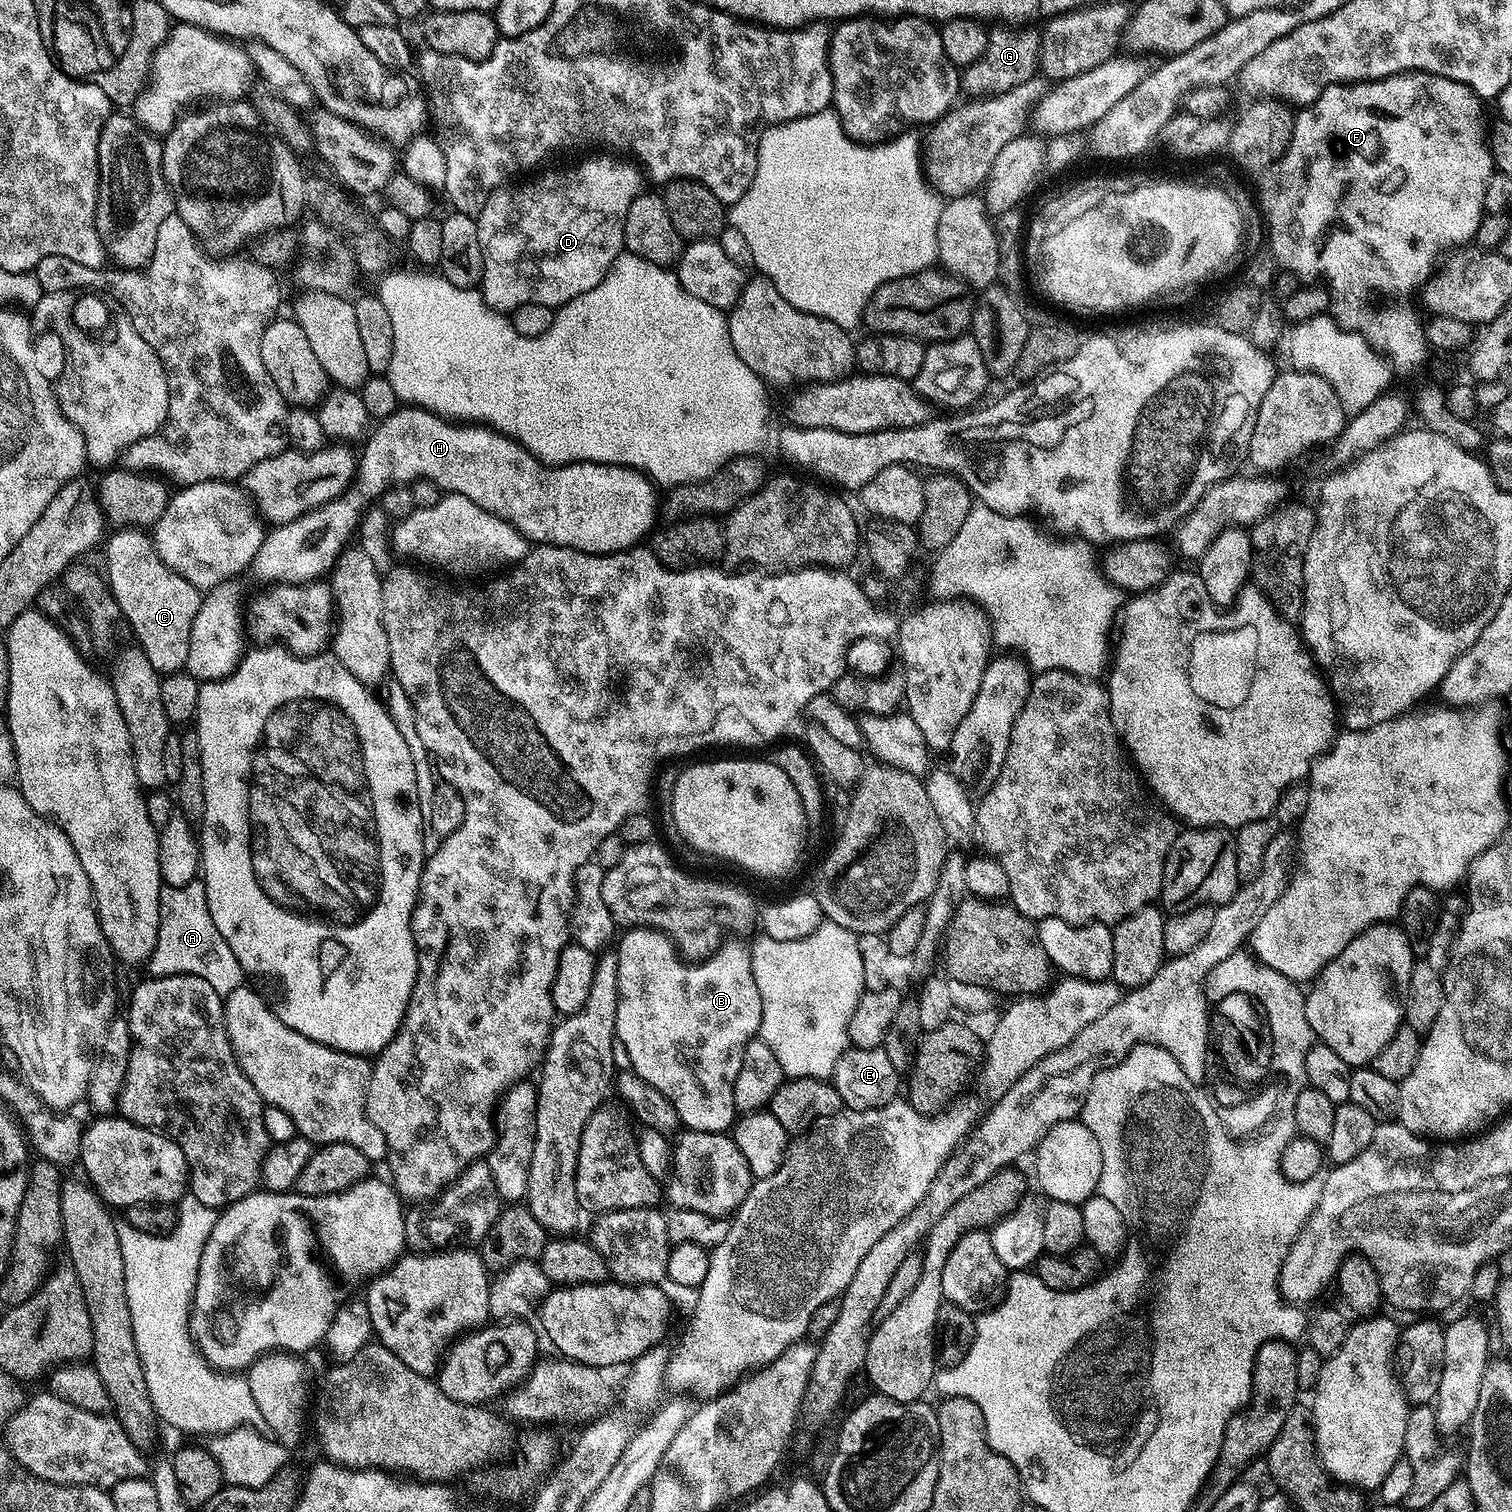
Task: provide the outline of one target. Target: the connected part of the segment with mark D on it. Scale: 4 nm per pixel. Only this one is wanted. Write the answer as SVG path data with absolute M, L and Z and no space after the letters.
M592 160L589 164L544 172L521 184L512 182L491 192L476 217L484 255L482 295L488 307L501 314L511 314L523 304L541 304L556 310L586 294L586 290L594 290L621 255L626 214L646 181L645 173L632 164L599 164Z

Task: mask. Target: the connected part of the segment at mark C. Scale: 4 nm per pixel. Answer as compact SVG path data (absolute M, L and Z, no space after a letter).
M121 527L112 537L107 537L103 545L104 556L108 559L108 574L106 572L106 583L112 592L113 598L117 600L120 607L120 616L128 619L132 632L136 635L135 643L144 651L150 666L161 674L179 672L187 665L190 654L190 630L194 626L194 618L200 609L202 599L201 589L190 586L182 574L170 570L162 558L158 558L155 546L152 545L152 537L147 531L139 528Z

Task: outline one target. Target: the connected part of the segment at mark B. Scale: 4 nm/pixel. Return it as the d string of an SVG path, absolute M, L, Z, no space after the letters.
M628 928L625 936L619 937L620 948L615 949L618 958L618 1014L616 1015L616 1039L626 1046L626 1054L630 1054L631 1071L637 1072L654 1090L662 1090L666 1098L678 1110L678 1118L685 1129L694 1132L727 1133L737 1119L736 1103L734 1102L734 1082L738 1078L738 1070L742 1070L742 1054L746 1054L746 1046L751 1040L757 1039L762 1022L762 998L758 994L758 986L754 986L754 970L752 969L752 953L740 942L726 942L707 960L685 962L676 945L662 932L653 928Z

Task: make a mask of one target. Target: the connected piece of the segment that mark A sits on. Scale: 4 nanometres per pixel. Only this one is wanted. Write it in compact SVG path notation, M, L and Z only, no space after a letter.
M203 879L191 880L186 886L161 887L158 942L146 962L146 968L152 976L206 978L222 998L245 983L246 977L238 958L234 958L234 950L230 950L218 926L214 926L214 918L210 918Z

